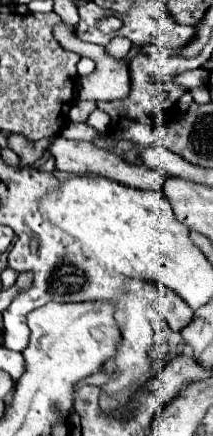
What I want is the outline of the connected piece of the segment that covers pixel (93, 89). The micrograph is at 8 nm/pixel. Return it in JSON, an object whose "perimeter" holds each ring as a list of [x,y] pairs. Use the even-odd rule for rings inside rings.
{"perimeter":[[[63,27],[55,29],[55,37],[61,45],[65,45],[65,49],[75,51],[79,55],[91,57],[97,67],[91,75],[81,77],[77,81],[77,97],[79,99],[91,99],[91,101],[117,101],[117,99],[125,99],[131,93],[131,75],[129,75],[129,61],[121,59],[121,57],[113,57],[105,51],[105,47],[101,45],[91,45],[91,43],[83,43],[81,39],[77,39],[75,35],[69,35],[69,31],[65,31]]]}

